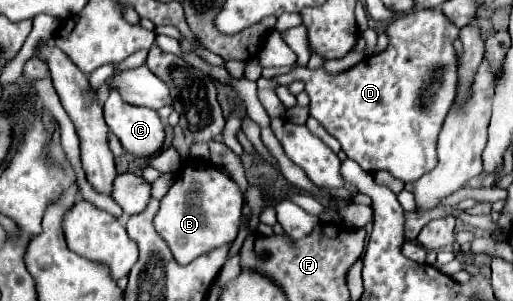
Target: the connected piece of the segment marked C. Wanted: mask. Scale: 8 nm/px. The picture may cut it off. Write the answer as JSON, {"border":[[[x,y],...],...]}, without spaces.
{"border":[[[110,92],[104,104],[104,120],[118,136],[124,150],[138,158],[152,158],[164,146],[164,126],[156,110],[130,106],[122,102],[120,94]]]}

